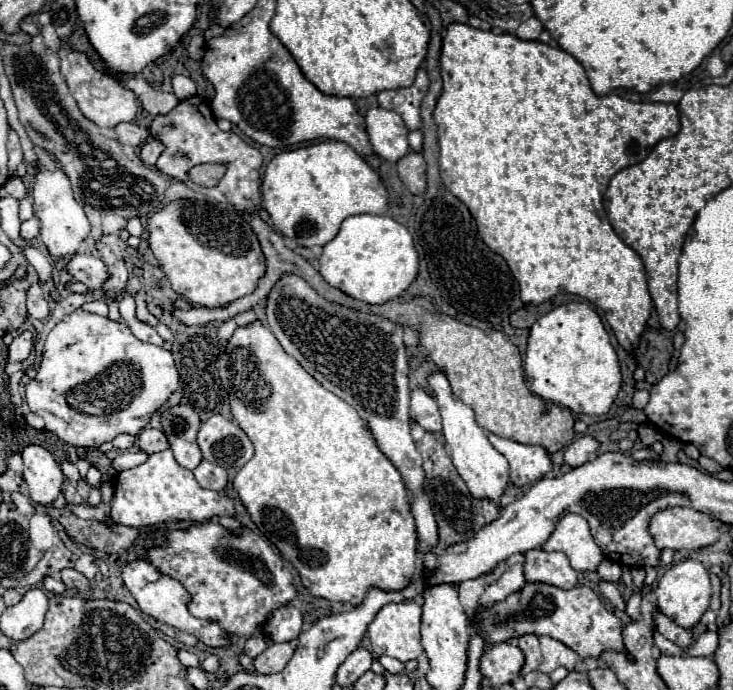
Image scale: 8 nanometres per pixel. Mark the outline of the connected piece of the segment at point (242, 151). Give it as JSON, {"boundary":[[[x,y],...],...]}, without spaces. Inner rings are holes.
{"boundary":[[[191,97],[185,101],[179,101],[179,105],[167,113],[167,115],[157,115],[151,123],[151,129],[157,133],[157,139],[165,143],[165,151],[159,157],[159,161],[155,163],[157,169],[163,175],[169,175],[173,179],[179,179],[181,183],[185,183],[189,189],[205,195],[207,199],[213,201],[229,201],[235,205],[235,209],[241,211],[259,211],[261,207],[261,193],[259,193],[259,179],[261,179],[261,165],[263,165],[263,157],[259,153],[257,147],[251,147],[249,143],[245,143],[237,133],[229,131],[223,133],[217,125],[215,125],[215,117],[211,113],[211,107],[205,99],[201,97]],[[201,163],[221,163],[225,165],[225,177],[219,181],[217,187],[207,189],[207,187],[197,187],[191,179],[189,179],[189,169],[193,165],[201,165]]]}

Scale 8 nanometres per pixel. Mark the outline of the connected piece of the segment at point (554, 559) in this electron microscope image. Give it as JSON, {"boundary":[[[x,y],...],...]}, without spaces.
{"boundary":[[[531,549],[525,553],[525,579],[549,583],[559,589],[577,587],[577,571],[567,563],[567,557],[543,549]]]}

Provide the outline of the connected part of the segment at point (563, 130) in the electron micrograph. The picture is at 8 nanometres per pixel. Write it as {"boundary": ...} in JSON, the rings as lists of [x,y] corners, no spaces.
{"boundary":[[[449,25],[447,27],[447,35],[443,39],[443,49],[441,49],[441,77],[443,77],[443,93],[437,101],[437,107],[433,111],[435,123],[437,123],[437,133],[439,133],[439,147],[441,147],[441,155],[439,155],[439,167],[441,167],[441,181],[445,183],[445,187],[459,197],[471,211],[475,223],[477,223],[477,231],[479,237],[485,239],[485,245],[501,255],[513,277],[519,281],[521,287],[521,301],[529,303],[529,305],[539,305],[547,299],[551,299],[553,295],[557,295],[557,287],[579,295],[587,301],[591,301],[595,307],[607,311],[607,323],[611,325],[611,329],[615,331],[615,337],[619,341],[619,345],[625,351],[635,351],[639,347],[639,339],[645,331],[647,319],[651,315],[653,309],[653,301],[647,289],[647,277],[645,277],[645,265],[641,261],[641,257],[623,243],[623,239],[613,231],[607,213],[603,209],[603,193],[611,181],[611,177],[629,167],[631,163],[641,163],[651,149],[669,137],[675,137],[680,130],[679,113],[677,107],[665,105],[665,103],[633,103],[627,101],[616,94],[597,95],[591,85],[589,79],[585,75],[585,69],[581,67],[581,63],[569,55],[567,51],[559,49],[559,47],[551,47],[545,45],[541,41],[523,41],[517,39],[509,33],[501,33],[495,35],[491,31],[481,31],[469,25]]]}

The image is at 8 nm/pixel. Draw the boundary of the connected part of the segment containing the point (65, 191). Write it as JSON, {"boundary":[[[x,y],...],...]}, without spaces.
{"boundary":[[[47,153],[49,159],[55,161],[55,171],[47,169],[43,163],[37,165],[35,185],[33,185],[33,201],[35,201],[35,217],[41,221],[41,241],[55,257],[69,257],[77,253],[79,243],[89,235],[89,221],[83,213],[83,207],[75,201],[69,177],[65,175],[61,163],[53,153]]]}

